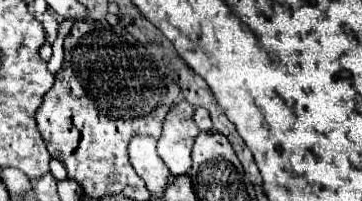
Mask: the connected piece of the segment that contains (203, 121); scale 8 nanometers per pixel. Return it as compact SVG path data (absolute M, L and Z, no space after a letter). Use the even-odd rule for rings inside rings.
M197 107L197 109L195 109L193 121L195 121L195 125L197 125L201 131L209 131L209 129L211 129L211 117L209 117L209 111L203 109L203 107Z

